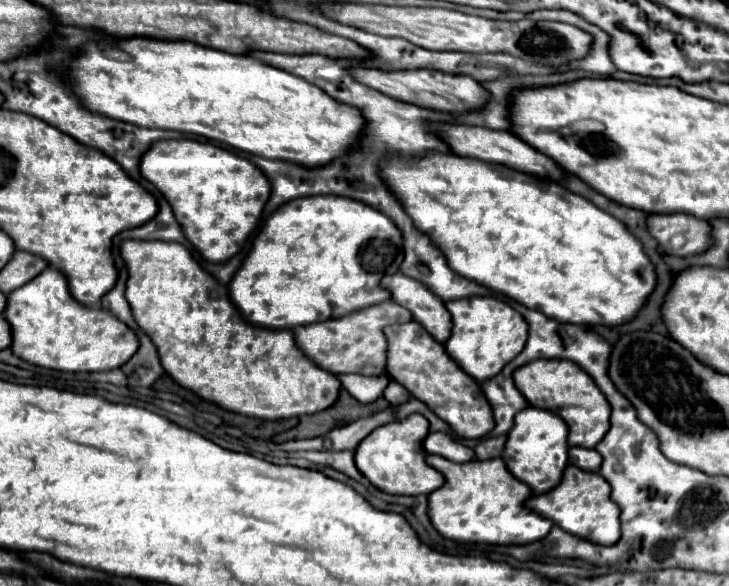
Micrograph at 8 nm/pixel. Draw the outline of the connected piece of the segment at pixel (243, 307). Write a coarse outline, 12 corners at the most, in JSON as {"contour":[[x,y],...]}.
{"contour":[[279,206],[229,282],[241,314],[293,328],[379,304],[403,260],[383,212]]}

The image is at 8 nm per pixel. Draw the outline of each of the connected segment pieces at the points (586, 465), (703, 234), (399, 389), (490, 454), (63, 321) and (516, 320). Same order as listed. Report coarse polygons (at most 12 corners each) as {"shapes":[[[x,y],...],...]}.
{"shapes":[[[569,448],[569,464],[597,472],[601,456],[595,450]],[[647,214],[647,230],[663,252],[699,254],[711,244],[705,220]],[[389,382],[383,396],[393,406],[411,398],[399,382]],[[505,436],[483,438],[475,448],[475,458],[501,456]],[[45,268],[7,296],[11,350],[65,372],[123,366],[139,348],[105,308]],[[445,302],[447,354],[477,382],[499,374],[527,342],[509,304]]]}

